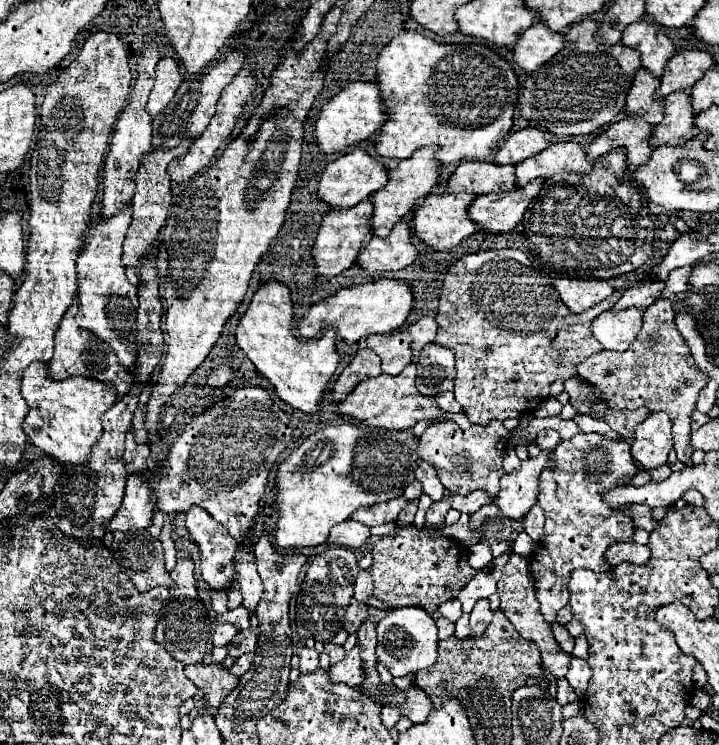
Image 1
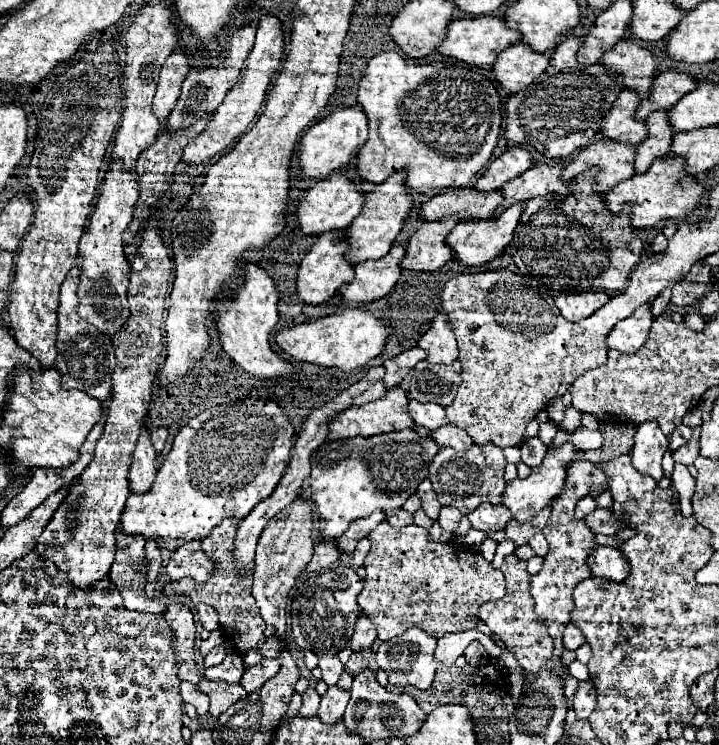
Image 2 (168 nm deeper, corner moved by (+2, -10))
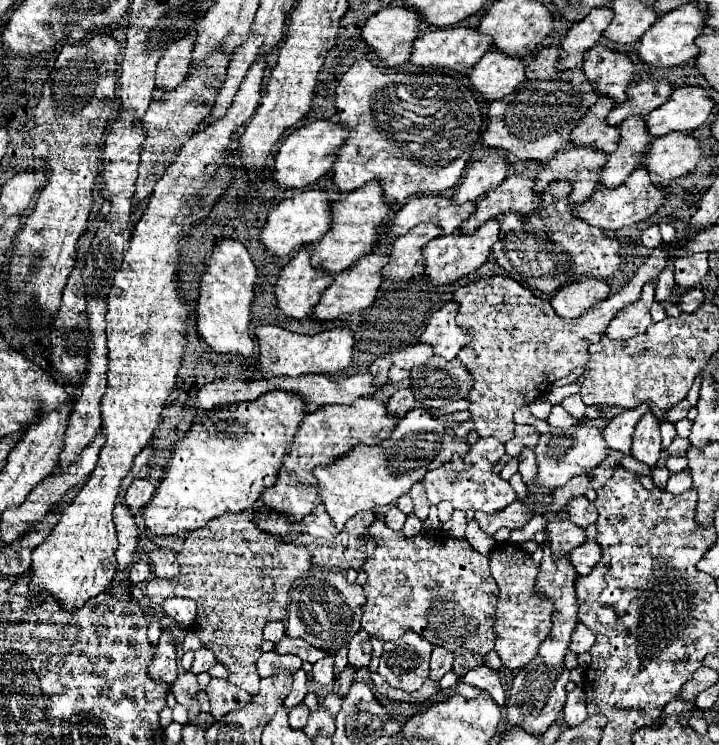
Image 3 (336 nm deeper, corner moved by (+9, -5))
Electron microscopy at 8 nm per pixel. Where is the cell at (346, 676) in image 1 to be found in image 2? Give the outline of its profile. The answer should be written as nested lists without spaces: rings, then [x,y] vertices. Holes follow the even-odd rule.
[[[329,686],[325,696],[321,698],[321,706],[319,706],[317,716],[323,722],[335,722],[337,718],[343,716],[347,702],[349,702],[349,690],[343,690],[339,686]]]

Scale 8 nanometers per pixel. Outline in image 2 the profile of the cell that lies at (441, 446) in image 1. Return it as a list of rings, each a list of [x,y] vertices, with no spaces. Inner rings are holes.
[[[491,442],[483,446],[473,444],[465,450],[453,450],[451,446],[443,446],[429,464],[427,478],[431,480],[441,506],[455,506],[461,514],[469,514],[483,502],[501,504],[501,494],[505,490],[505,464],[507,462],[501,448]]]

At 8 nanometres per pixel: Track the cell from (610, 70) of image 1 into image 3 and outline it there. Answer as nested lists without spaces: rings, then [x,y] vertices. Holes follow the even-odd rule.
[[[558,45],[544,47],[526,65],[526,81],[500,101],[488,105],[488,119],[482,131],[482,145],[508,149],[516,159],[552,159],[558,151],[570,147],[570,129],[582,119],[582,115],[596,103],[598,93],[586,81],[586,75],[578,69],[558,71]]]

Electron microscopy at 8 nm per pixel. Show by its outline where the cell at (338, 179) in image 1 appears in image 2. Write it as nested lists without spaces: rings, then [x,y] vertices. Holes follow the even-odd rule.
[[[335,172],[323,180],[317,180],[315,186],[307,190],[297,210],[299,228],[303,234],[323,234],[329,230],[343,230],[353,222],[353,218],[357,218],[357,214],[361,214],[363,202],[365,202],[365,194],[357,190],[357,184],[349,180],[347,174]]]

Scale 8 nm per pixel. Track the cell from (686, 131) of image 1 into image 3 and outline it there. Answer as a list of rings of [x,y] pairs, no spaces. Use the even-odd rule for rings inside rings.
[[[632,115],[620,125],[618,149],[606,157],[606,165],[602,167],[600,185],[602,187],[618,187],[640,163],[650,147],[652,137],[648,135],[646,123],[640,115]]]

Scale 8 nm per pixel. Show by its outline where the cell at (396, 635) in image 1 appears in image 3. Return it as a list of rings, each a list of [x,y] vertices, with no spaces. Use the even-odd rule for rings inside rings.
[[[406,631],[394,643],[384,643],[378,673],[396,689],[418,691],[430,673],[430,655],[434,645],[414,631]]]

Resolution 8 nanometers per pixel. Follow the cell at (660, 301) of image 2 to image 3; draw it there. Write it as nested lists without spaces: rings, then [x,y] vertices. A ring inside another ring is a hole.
[[[666,265],[666,269],[658,275],[658,283],[656,283],[656,301],[666,301],[672,295],[674,289],[674,265]]]

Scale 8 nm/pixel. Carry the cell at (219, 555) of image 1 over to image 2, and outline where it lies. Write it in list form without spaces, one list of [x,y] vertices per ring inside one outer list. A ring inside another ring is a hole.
[[[201,540],[185,542],[181,548],[173,552],[165,566],[171,580],[193,578],[197,582],[207,582],[213,568],[213,560],[201,550]]]

